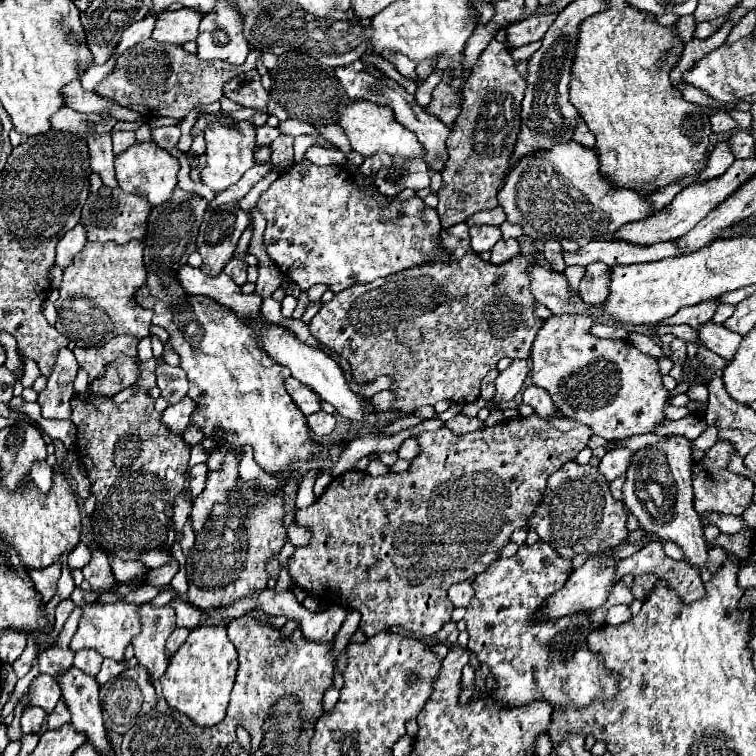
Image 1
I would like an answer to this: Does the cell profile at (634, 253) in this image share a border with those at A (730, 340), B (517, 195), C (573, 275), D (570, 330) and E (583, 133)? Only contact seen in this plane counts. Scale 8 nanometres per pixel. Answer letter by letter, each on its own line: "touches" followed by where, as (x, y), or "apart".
A: apart
B: touches (596, 240)
C: touches (576, 264)
D: apart
E: apart

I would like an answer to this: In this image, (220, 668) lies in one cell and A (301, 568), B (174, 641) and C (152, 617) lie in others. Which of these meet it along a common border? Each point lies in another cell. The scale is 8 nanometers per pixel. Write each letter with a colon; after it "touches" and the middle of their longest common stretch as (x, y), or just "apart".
A: apart
B: touches (182, 644)
C: touches (165, 669)

